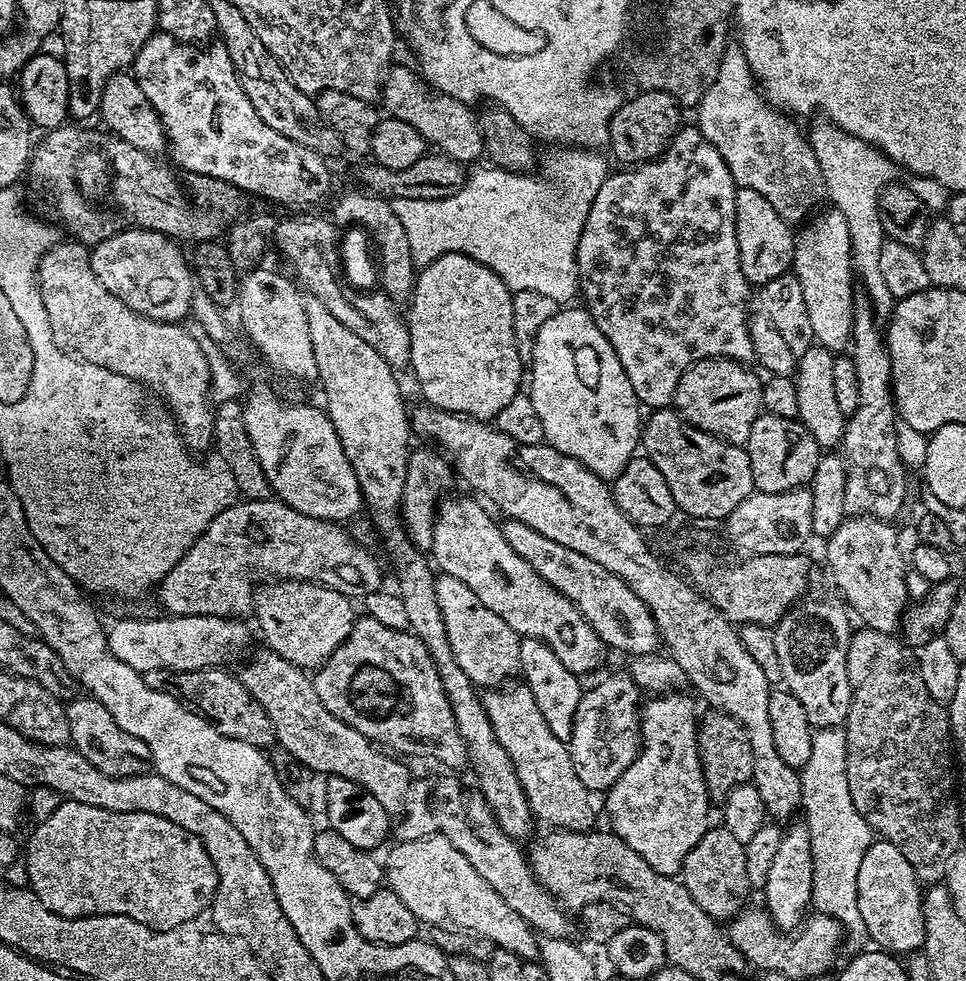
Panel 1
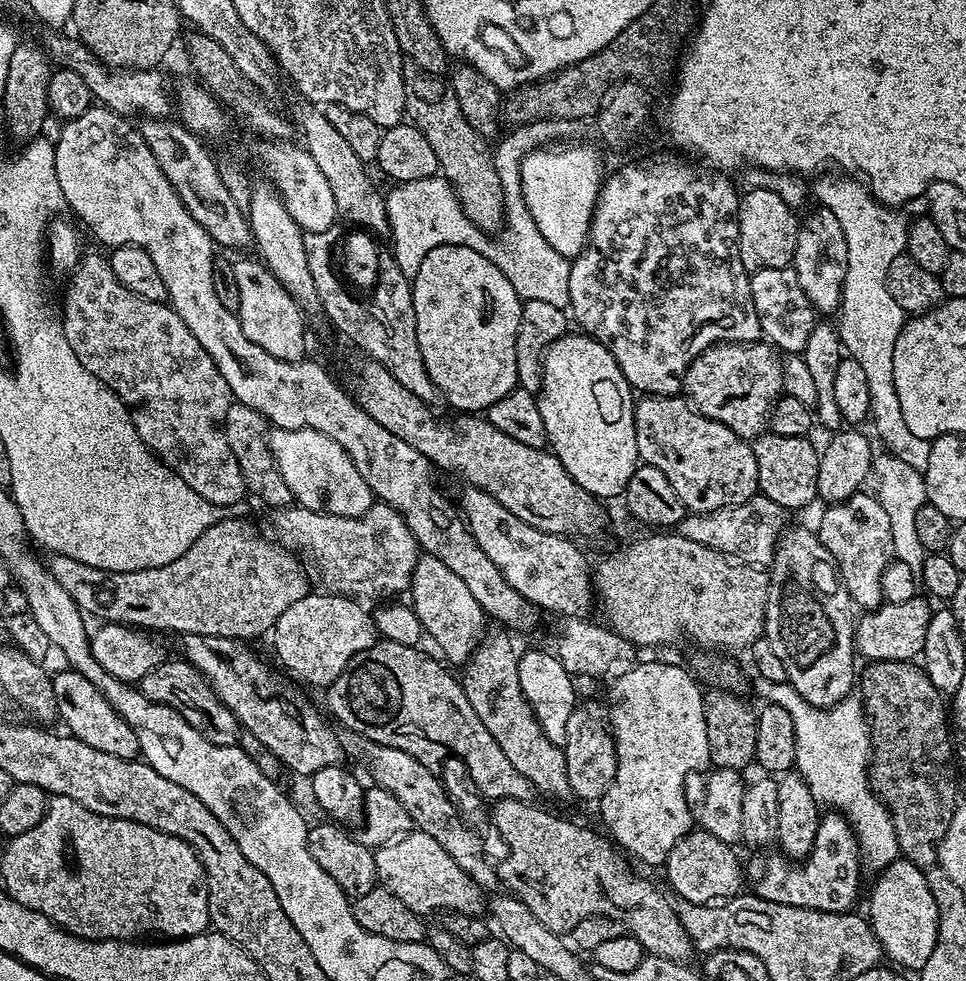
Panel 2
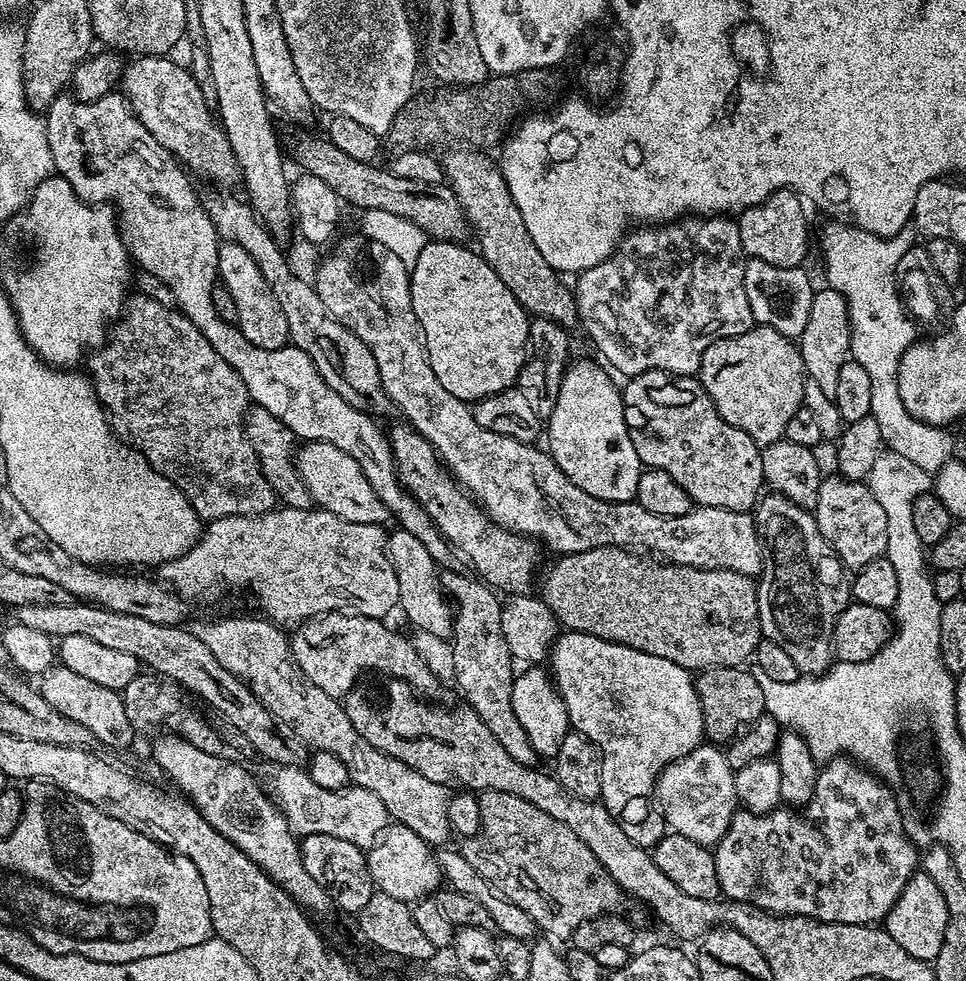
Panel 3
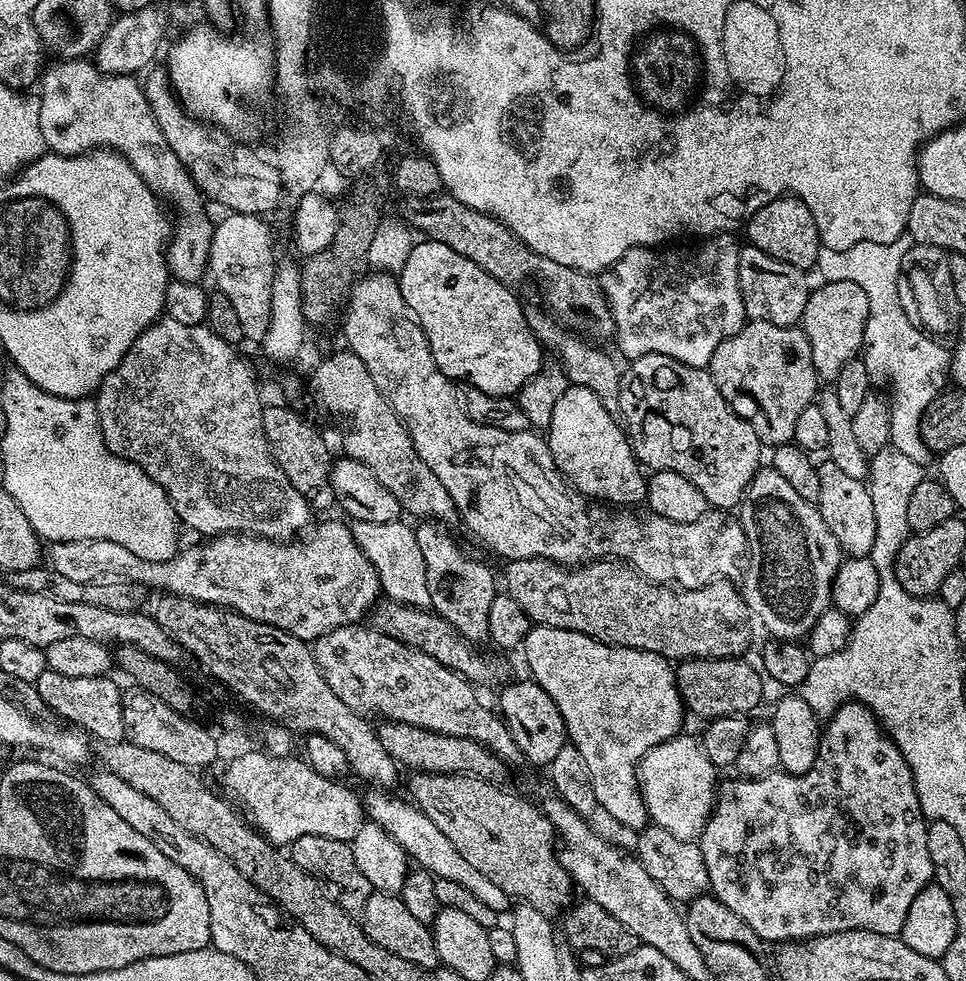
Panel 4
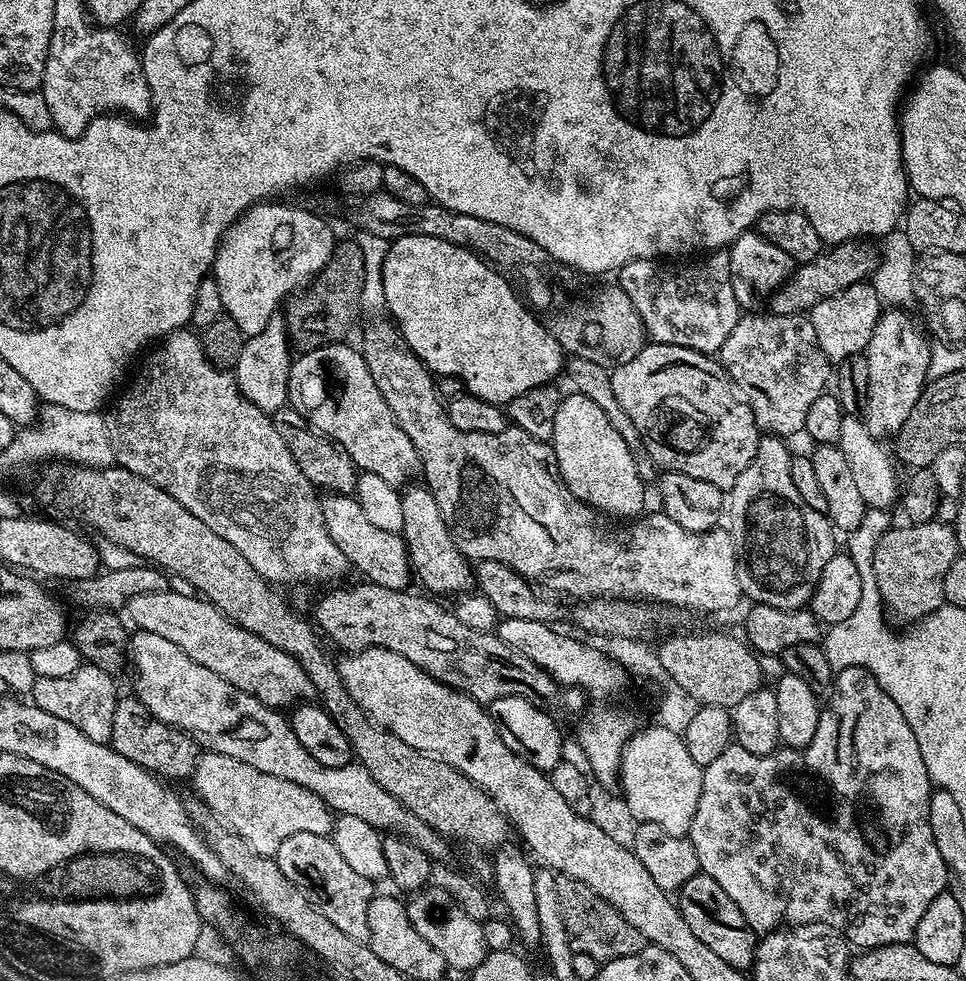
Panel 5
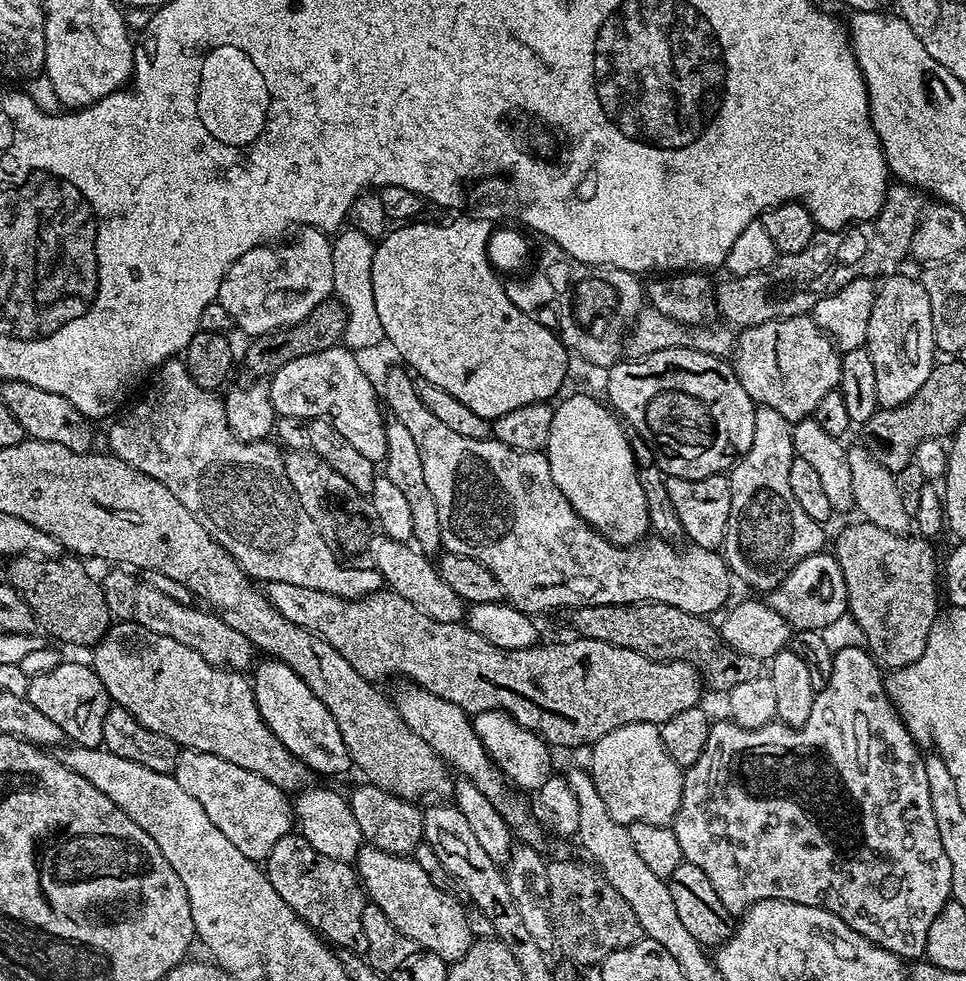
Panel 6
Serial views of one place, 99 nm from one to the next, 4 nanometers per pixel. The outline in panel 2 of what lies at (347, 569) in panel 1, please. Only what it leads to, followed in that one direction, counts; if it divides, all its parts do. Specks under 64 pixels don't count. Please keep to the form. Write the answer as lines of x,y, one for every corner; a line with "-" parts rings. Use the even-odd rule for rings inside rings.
222,518
214,526
210,526
182,554
182,558
174,558
174,562
166,562
166,566
134,570
133,572
111,572
98,570
94,566
86,566
86,562
74,562
74,558
57,556
47,557
46,563
50,574
58,578
58,583
74,598
85,617
97,616
97,621
109,624
127,624
137,630
147,630
152,634
160,632
180,632
184,636
217,636
231,640
252,642
255,636
271,633
286,610
286,606
294,606
297,599
295,576
296,564
292,561
293,553
279,543
267,540
264,536
256,536
256,532
244,520
228,520

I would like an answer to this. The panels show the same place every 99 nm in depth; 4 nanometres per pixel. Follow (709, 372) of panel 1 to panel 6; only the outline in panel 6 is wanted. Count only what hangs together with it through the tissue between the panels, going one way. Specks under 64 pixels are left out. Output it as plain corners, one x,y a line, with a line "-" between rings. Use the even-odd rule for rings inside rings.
811,315
791,316
785,320
762,322
758,326
743,329
734,345
736,377
742,382
742,390
750,394
753,404
761,408
778,410
782,418
790,422
807,420
815,413
818,402
826,394
837,391
840,382
840,357
835,344
812,320

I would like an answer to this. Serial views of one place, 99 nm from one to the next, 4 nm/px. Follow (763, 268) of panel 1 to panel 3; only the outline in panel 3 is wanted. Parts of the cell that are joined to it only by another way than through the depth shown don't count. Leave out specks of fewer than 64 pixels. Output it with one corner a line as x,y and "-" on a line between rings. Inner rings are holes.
783,188
770,198
766,198
758,206
750,206
739,213
738,223
745,257
762,262
770,262
770,266
786,266
799,268
808,256
808,216
804,213
806,204
790,188

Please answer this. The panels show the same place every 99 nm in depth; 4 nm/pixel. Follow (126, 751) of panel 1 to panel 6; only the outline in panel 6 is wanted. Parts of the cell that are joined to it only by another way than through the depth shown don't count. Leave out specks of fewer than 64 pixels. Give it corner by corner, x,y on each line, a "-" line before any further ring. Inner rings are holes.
57,663
54,670
31,677
28,682
28,700
36,709
42,710
54,726
63,730
73,745
81,748
98,748
104,743
102,722
110,707
108,691
102,686
102,678
87,663

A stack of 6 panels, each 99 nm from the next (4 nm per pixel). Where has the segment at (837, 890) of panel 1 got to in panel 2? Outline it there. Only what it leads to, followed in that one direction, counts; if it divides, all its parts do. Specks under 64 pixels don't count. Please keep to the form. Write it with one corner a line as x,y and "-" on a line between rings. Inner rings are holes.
757,679
756,692
761,701
782,706
790,714
794,722
794,738
796,739
795,771
803,776
806,786
810,786
810,794
825,809
835,810
843,815
852,826
856,834
856,841
860,844
860,858
865,865
873,864
876,870
883,869
885,864
897,859
896,833
892,827
892,813
884,806
872,790
870,783
870,761
872,759
872,734
868,730
868,718
864,714
864,705
859,699
849,698
838,702
832,708
815,708
794,690
792,684
775,684

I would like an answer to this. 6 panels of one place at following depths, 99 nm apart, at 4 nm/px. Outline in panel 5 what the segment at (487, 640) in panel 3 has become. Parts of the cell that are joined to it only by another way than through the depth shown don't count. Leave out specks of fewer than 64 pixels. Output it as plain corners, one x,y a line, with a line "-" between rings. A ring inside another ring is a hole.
412,482
400,492
402,498
402,535
408,548
408,563
412,566
415,579
425,584
429,593
437,597
459,597
474,588
474,568
467,556
461,554
442,514
434,494
420,482

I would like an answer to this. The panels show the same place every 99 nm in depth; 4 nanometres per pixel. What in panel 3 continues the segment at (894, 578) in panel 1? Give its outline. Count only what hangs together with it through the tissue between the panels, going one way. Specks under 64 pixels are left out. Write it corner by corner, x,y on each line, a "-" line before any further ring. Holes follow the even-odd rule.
839,474
825,475
820,481
818,502
814,509
816,525
826,542
836,552
845,569
859,570
881,559
888,551
886,542
886,513
867,483
846,480

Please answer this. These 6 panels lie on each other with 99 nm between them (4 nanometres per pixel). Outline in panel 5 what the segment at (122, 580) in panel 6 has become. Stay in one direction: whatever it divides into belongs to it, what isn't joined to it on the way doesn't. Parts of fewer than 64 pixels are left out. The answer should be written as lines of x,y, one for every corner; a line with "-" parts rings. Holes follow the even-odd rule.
169,590
134,594
126,605
127,619
132,619
141,632
158,634
174,642
174,646
194,658
198,666
214,670
214,674
226,678
230,686
238,686
238,690
258,697
267,708
284,710
293,702
307,701
313,695
314,689
306,670
302,670
299,662
286,654
286,650
278,650
278,646
272,646
266,638
260,638
258,634
236,624
210,601
184,592

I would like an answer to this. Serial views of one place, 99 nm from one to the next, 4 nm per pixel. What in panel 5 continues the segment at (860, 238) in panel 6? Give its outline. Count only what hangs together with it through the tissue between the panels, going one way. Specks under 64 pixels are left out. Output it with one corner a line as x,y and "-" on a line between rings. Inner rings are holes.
855,243
835,245
831,250
821,251
810,262
799,265
793,271
792,277
783,288
779,288
770,297
771,315
795,316
807,313
822,298
830,298
842,290
846,290
851,284
867,281
878,267
878,252
872,248
856,248

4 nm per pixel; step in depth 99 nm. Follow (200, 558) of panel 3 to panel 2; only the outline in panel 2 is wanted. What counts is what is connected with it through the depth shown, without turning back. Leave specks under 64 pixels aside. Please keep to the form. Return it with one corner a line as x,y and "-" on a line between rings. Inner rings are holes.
289,506
277,508
271,515
279,543
295,553
301,552
309,566
316,568
317,578
328,583
329,593
380,602
409,591
418,545
394,509
374,506
361,516
328,516
325,512

